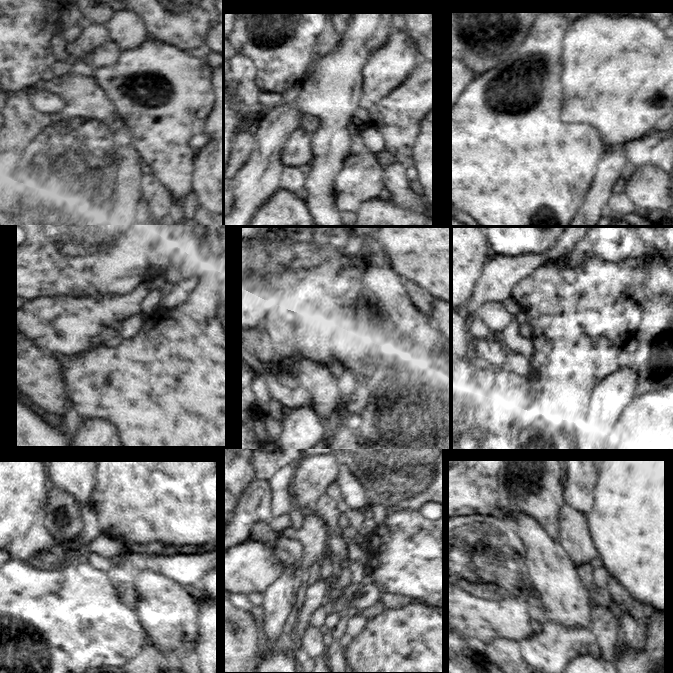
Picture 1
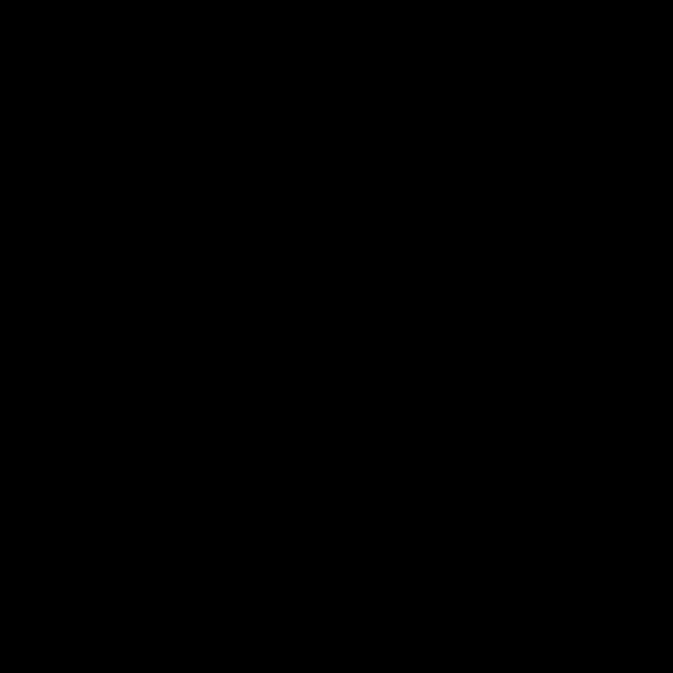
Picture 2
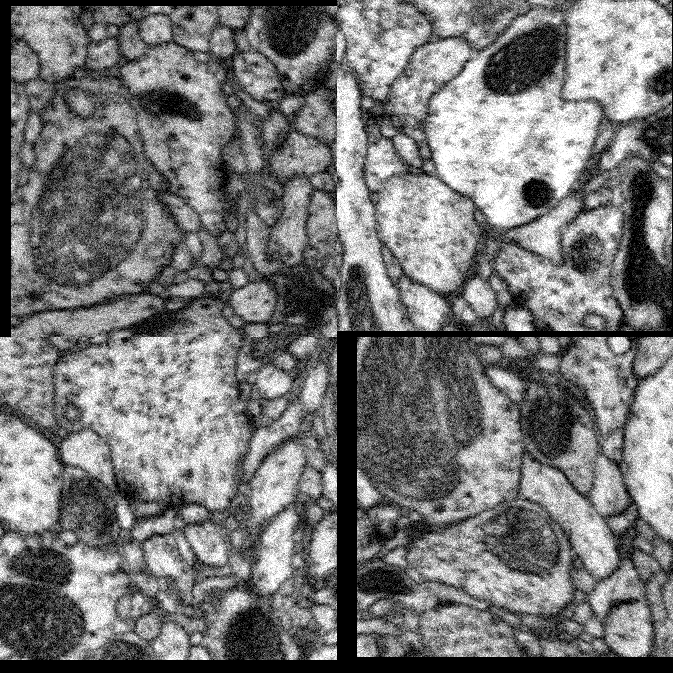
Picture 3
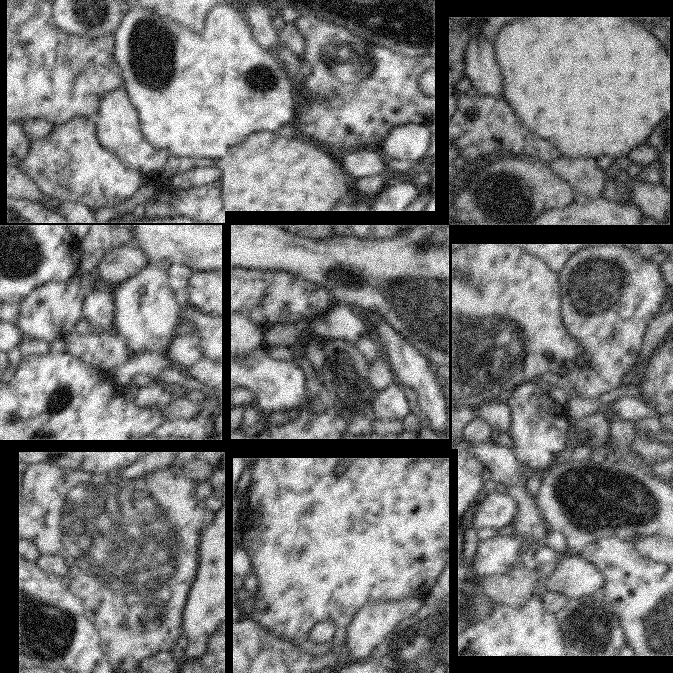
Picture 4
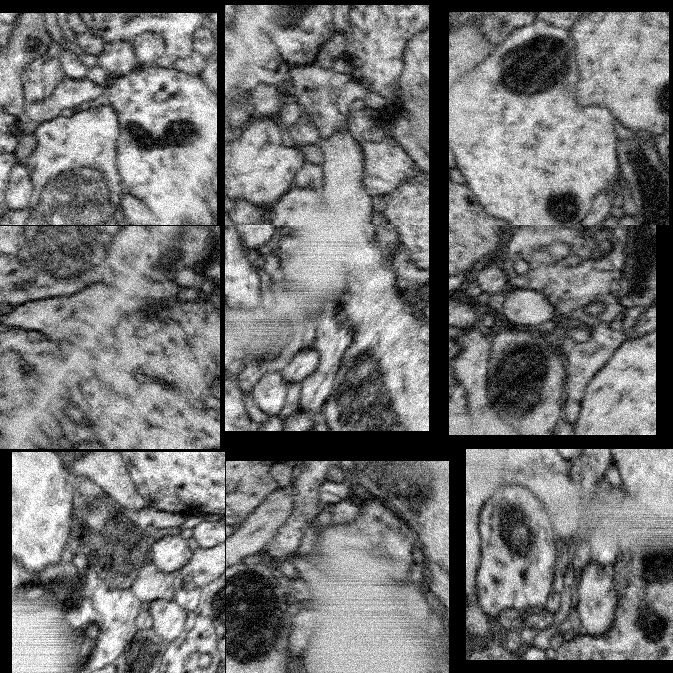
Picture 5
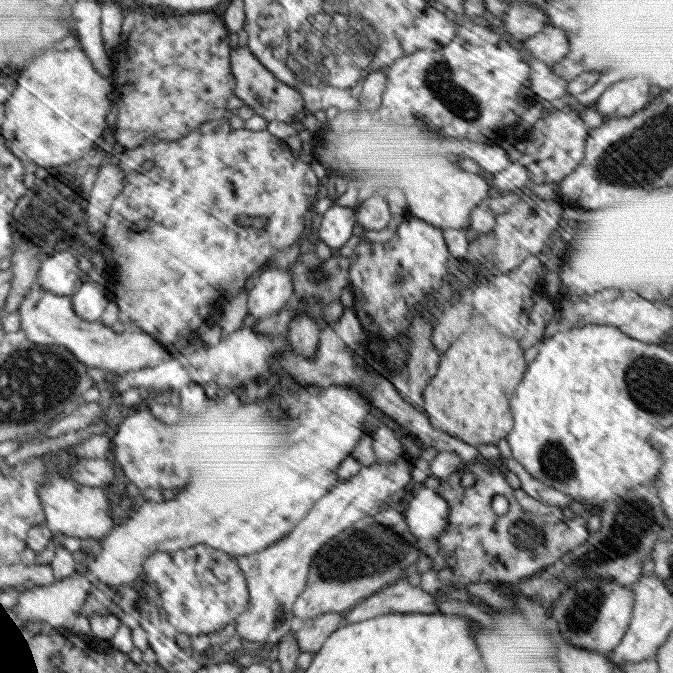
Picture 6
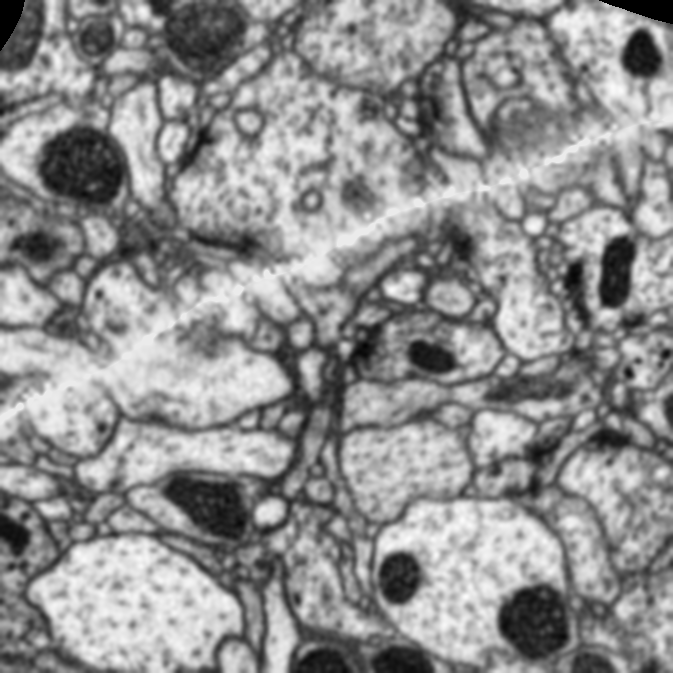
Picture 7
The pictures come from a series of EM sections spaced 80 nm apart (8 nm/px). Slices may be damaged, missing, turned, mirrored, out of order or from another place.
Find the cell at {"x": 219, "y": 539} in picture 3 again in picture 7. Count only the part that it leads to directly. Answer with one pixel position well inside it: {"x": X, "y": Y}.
{"x": 173, "y": 136}

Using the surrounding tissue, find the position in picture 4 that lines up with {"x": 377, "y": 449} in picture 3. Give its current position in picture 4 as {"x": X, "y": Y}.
{"x": 464, "y": 383}

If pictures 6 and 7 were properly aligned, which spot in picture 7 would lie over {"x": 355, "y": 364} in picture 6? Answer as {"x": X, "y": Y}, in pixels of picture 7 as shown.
{"x": 325, "y": 365}

